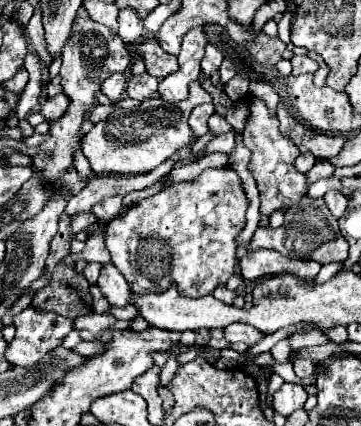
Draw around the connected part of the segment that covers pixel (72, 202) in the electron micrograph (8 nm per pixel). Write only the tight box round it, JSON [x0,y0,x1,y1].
[66,148,192,216]

